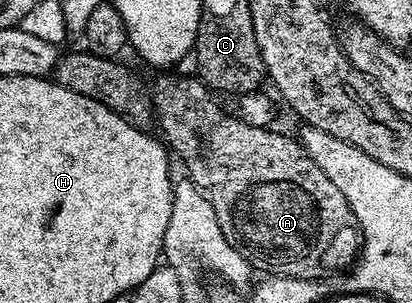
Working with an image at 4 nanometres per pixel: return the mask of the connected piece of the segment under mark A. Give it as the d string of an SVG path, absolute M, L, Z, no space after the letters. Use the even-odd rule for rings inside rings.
M175 74L156 75L159 77L152 84L149 84L153 116L157 124L159 120L159 128L163 131L161 136L166 147L174 155L176 152L183 159L183 164L187 167L186 175L203 191L209 206L213 206L213 214L217 214L217 222L221 222L221 234L225 234L225 242L229 242L229 246L233 246L233 250L237 250L237 254L241 254L241 258L249 261L256 273L263 272L259 274L266 274L268 277L288 276L294 280L322 280L332 274L339 274L350 269L359 255L361 229L355 222L355 215L351 212L349 202L345 202L345 194L341 194L341 190L337 190L337 186L333 186L333 182L329 182L329 178L325 178L325 170L321 170L321 166L317 166L317 162L313 162L313 158L309 158L309 154L303 149L302 143L296 137L294 140L291 136L282 136L279 132L270 132L267 128L258 128L260 126L258 123L240 120L238 115L231 113L230 116L229 113L222 112L219 109L218 102L214 100L216 97L212 95L198 75L190 74L191 76L179 77L171 75Z

